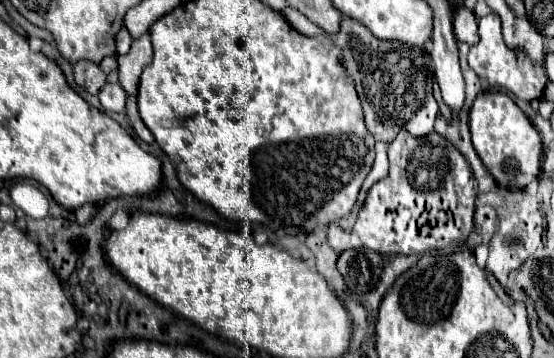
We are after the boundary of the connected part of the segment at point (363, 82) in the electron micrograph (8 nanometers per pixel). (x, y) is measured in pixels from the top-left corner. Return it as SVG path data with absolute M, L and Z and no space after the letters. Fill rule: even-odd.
M350 17L342 19L340 31L332 39L344 51L344 67L356 81L366 127L376 141L390 143L402 129L414 137L432 133L438 103L432 97L434 65L424 47L378 39Z

